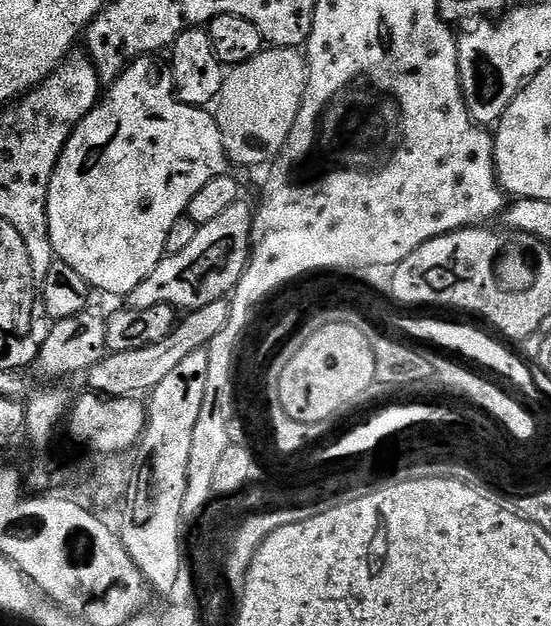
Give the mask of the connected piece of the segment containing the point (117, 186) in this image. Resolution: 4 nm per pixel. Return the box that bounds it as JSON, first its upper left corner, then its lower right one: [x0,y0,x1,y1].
[46,54,228,297]

